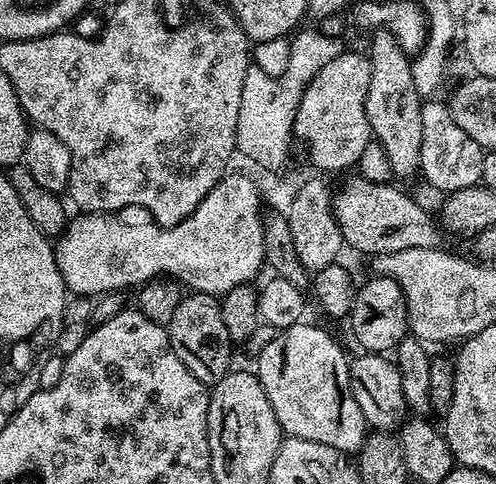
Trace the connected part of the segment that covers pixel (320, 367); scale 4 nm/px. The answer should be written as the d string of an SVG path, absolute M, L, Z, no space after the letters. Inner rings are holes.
M309 321L298 322L290 328L273 334L273 339L261 349L260 356L256 359L254 374L260 378L262 389L266 389L266 397L274 409L274 417L278 417L278 425L285 436L294 439L305 439L306 441L318 441L322 445L330 445L334 449L338 449L345 453L359 452L360 447L364 444L366 438L366 424L362 417L362 409L358 409L358 401L354 401L354 393L350 393L350 373L348 372L348 364L350 362L349 356L344 356L343 349L336 344L336 339L330 332L323 331L322 328L315 327L314 324L308 322Z

